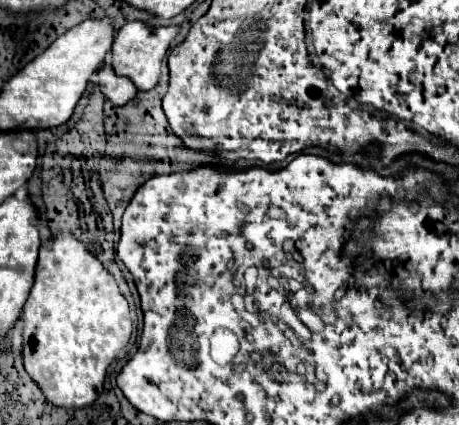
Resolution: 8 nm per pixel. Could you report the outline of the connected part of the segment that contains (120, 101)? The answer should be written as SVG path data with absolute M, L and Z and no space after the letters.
M105 65L99 73L97 73L97 85L103 93L103 97L107 101L113 103L113 107L121 107L127 101L131 101L137 93L135 85L127 79L127 77L117 77L115 71L111 69L111 65Z

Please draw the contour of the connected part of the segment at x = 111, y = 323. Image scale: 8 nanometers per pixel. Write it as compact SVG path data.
M57 233L51 245L41 243L39 261L35 267L35 283L23 307L23 365L29 377L39 385L45 399L57 407L75 409L87 407L103 391L103 381L109 363L119 355L131 337L131 319L127 299L121 295L115 277L101 261L73 235Z

